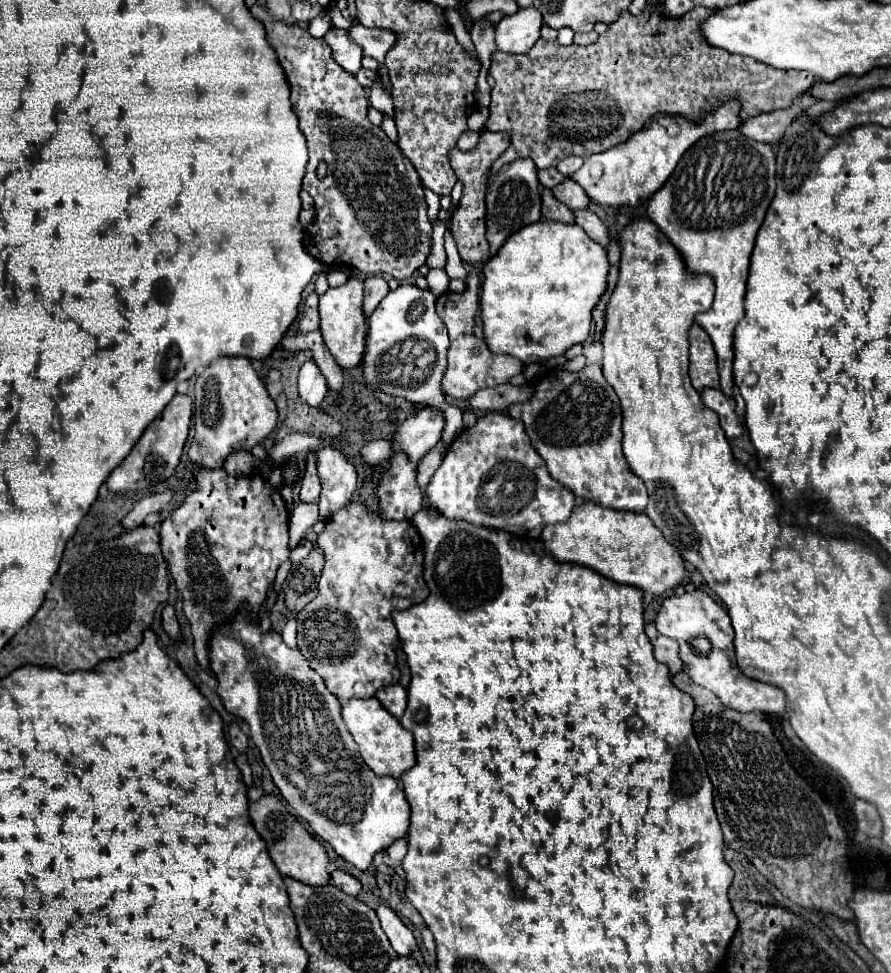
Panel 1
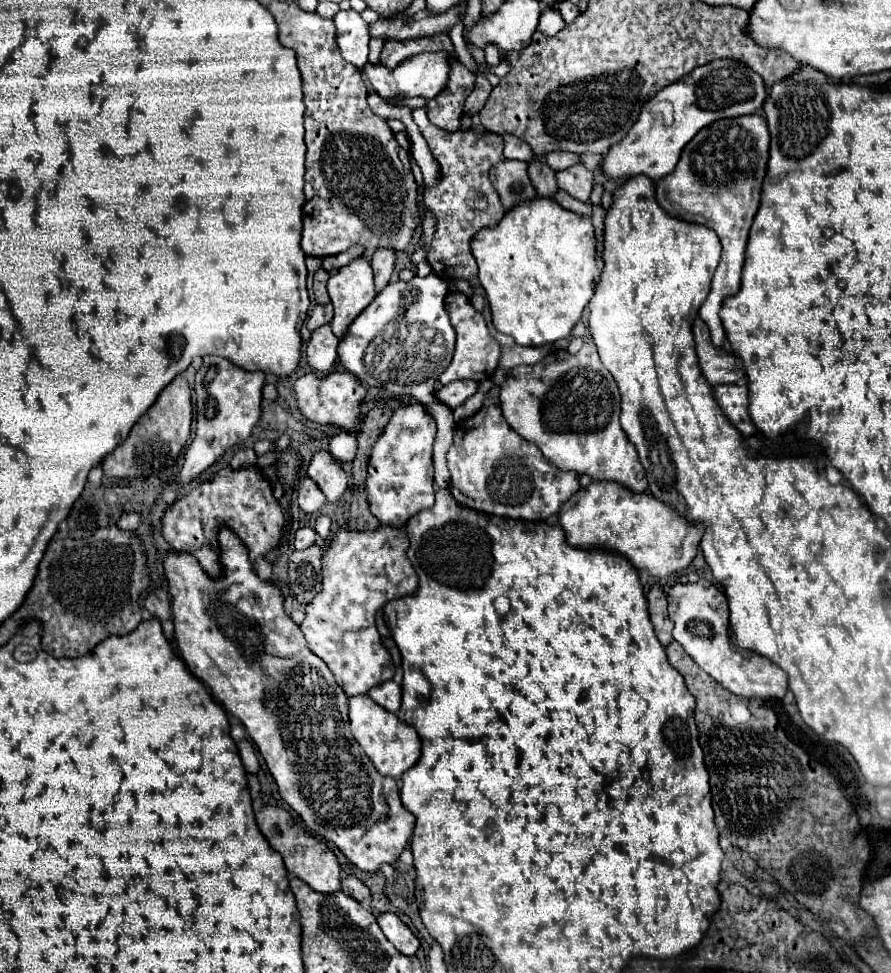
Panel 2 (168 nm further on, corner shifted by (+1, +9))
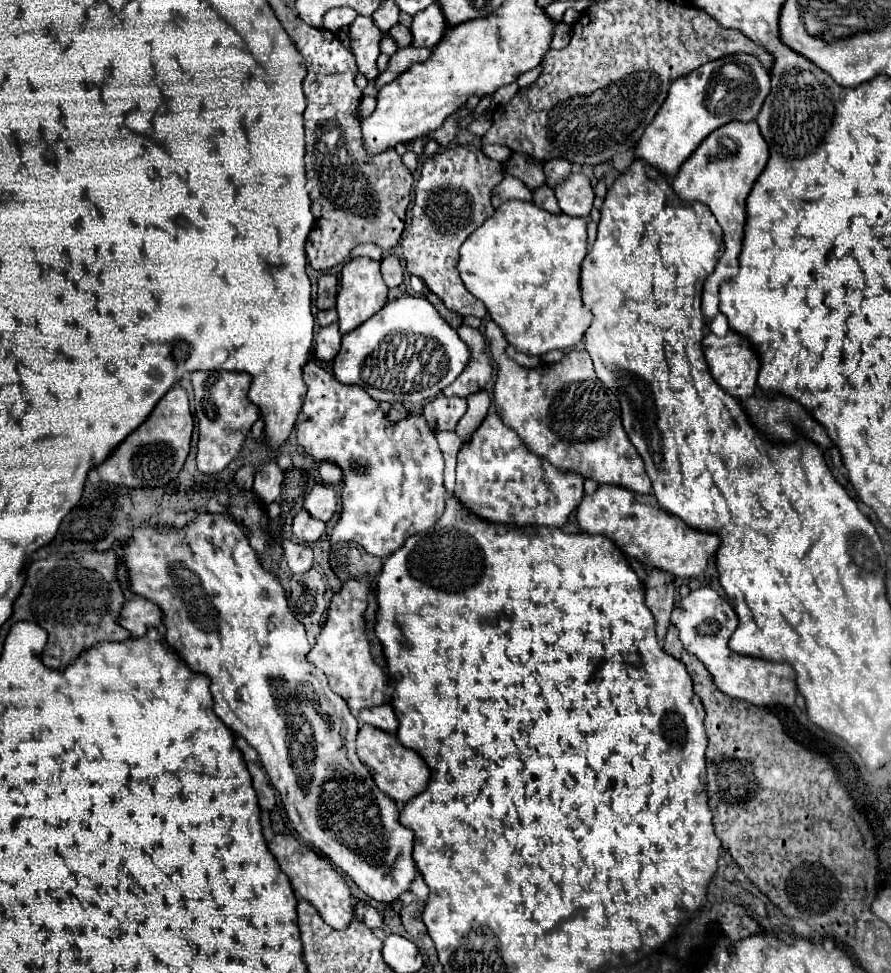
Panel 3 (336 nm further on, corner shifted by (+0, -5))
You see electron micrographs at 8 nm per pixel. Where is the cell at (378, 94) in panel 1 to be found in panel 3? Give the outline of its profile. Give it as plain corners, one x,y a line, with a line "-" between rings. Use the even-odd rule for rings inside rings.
458,146
446,152
438,152
436,158
428,158
422,164
422,176
416,184
416,200
412,208
412,226
402,240
402,252
408,274
414,274
426,282
448,310
462,316
486,316
482,300
474,298
460,280
456,270
460,244
494,214
490,204
492,188
502,180
502,164
490,160
482,150
470,150

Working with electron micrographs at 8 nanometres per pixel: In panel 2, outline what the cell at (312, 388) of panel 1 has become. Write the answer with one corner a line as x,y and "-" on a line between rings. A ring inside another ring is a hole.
323,324
311,334
305,348
305,358
313,372
327,374
331,370
331,366
337,360
337,344
339,344
339,338
331,332
329,324

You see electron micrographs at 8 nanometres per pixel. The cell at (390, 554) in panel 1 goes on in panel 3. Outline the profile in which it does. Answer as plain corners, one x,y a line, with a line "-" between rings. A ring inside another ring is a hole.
366,576
346,580
340,592
332,596
316,644
308,652
308,660
328,676
330,688
346,700
352,712
360,712
366,706
378,706
390,700
394,692
388,682
388,672
380,668
372,658
370,644
364,630
366,628
364,612
368,608
370,592
372,592
372,582

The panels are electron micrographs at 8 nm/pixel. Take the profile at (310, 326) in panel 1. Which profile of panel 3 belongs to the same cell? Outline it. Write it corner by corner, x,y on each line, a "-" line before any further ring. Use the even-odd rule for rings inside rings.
322,274
322,278
318,278
316,304
320,310
330,310
336,306
336,284
338,278
334,274

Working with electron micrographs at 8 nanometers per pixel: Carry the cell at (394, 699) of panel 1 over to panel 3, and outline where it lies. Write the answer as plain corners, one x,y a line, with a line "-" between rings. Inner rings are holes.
382,704
382,706
374,706
374,708
364,708
360,710
358,718
364,724
372,724
380,730
386,730
390,734
394,734
398,730
398,718
394,714
394,708
390,704

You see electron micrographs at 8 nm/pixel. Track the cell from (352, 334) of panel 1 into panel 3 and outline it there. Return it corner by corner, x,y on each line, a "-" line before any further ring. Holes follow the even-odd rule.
352,258
344,264
340,272
340,290
338,290
338,326
340,334
348,334
354,328
358,328
362,322
366,322
370,316
374,316
386,302
388,302
388,288
382,282
380,276
380,262
370,258

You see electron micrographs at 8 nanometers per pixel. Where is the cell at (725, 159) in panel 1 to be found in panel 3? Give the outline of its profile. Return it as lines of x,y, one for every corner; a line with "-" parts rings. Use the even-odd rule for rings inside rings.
730,122
718,132
712,132
682,164
680,172
672,178
674,192
686,200
686,202
702,202
710,208
718,224
724,232
724,256
720,258
716,270
706,278
704,292
702,292
702,312
706,326
712,324
712,320
718,316
718,288
724,282
730,282
736,278
740,268
740,252
742,252
742,238
746,228
746,198
756,182
756,178
762,174
764,166
768,162
768,144
760,134
760,128
756,122

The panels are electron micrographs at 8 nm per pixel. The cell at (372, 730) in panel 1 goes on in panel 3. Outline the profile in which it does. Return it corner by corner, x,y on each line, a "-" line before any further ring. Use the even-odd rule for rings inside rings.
360,726
358,730
358,738
356,738
356,750
358,756
362,760
362,764
368,766
376,786
390,796
396,802
408,802
410,798
414,798
416,794
420,794
430,780
430,768
426,766
426,762
418,756
418,752
414,752
412,748
406,748
398,742
396,734
390,732
378,732
378,728
374,726

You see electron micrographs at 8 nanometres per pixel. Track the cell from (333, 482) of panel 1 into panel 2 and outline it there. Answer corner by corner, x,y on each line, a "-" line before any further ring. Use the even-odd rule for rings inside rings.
327,450
315,452
307,474
311,480
315,480
327,502
337,502
347,490
347,474
341,468
341,462
337,462

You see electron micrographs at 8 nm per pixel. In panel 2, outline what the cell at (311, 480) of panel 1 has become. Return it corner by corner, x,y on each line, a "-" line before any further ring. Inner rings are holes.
303,480
299,486
299,494
297,494
297,502
299,508
307,514
317,514
321,512
321,508
325,506
325,496
321,494
321,490
317,490
317,484
313,480

